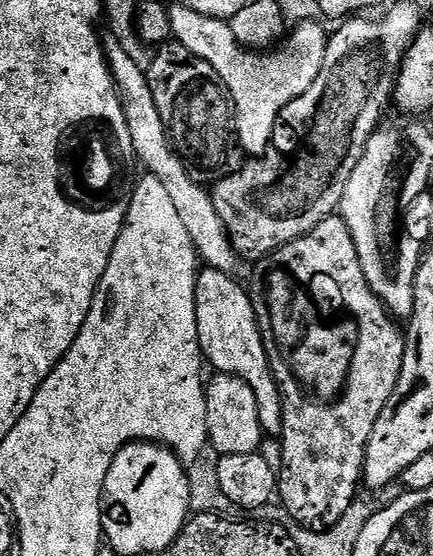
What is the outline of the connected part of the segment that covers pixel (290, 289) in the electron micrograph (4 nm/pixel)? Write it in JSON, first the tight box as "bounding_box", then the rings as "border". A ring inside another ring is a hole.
{"bounding_box":[248,216,406,530],"border":[[[331,216],[324,219],[312,232],[308,232],[302,238],[297,238],[282,246],[274,253],[266,255],[257,263],[254,275],[248,281],[248,293],[254,301],[254,311],[258,319],[258,326],[262,329],[262,339],[266,345],[266,354],[270,358],[270,371],[274,373],[276,384],[282,393],[282,470],[277,471],[278,489],[277,497],[283,510],[287,510],[292,517],[304,528],[309,530],[331,530],[340,519],[349,515],[355,505],[354,497],[358,494],[358,482],[363,481],[362,465],[366,459],[366,445],[372,436],[372,428],[384,412],[384,408],[392,401],[398,390],[400,380],[400,368],[404,360],[404,348],[406,336],[403,327],[388,313],[382,301],[372,292],[368,280],[362,271],[362,265],[356,252],[356,244],[348,232],[346,223],[341,217]]]}

